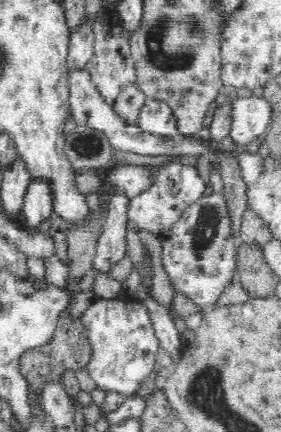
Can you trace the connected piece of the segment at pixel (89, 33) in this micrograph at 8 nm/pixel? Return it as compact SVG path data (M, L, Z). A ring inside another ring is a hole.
M92 20L77 28L77 31L70 34L68 45L67 74L71 71L86 70L86 66L91 60L94 52L94 33L92 30Z

